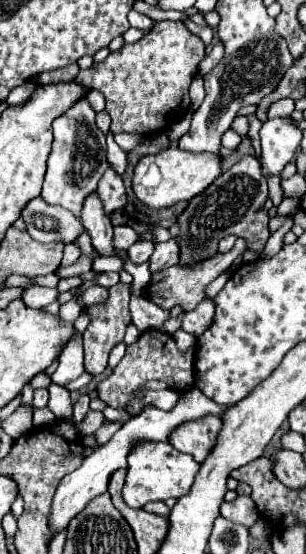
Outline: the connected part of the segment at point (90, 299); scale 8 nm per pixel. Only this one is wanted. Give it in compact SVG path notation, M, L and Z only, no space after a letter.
M91 286L91 288L87 288L87 290L83 292L81 302L87 304L87 306L93 306L93 304L103 304L103 302L107 302L107 298L109 298L109 290L107 290L107 288L103 286Z

